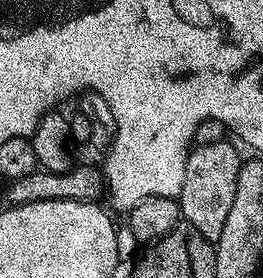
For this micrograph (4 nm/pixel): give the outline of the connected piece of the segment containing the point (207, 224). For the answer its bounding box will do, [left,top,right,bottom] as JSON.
[178,141,242,245]

